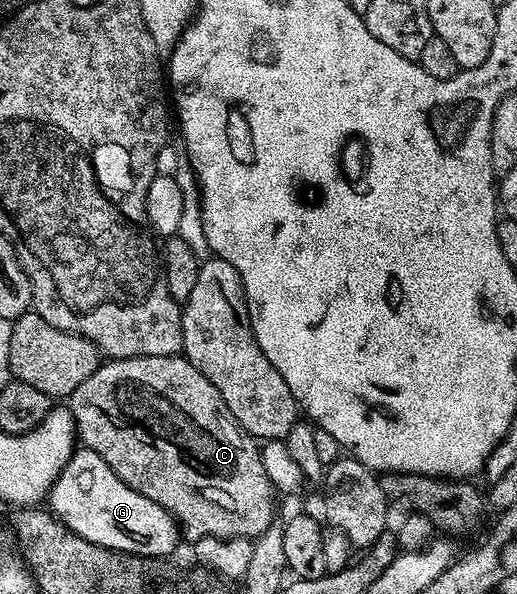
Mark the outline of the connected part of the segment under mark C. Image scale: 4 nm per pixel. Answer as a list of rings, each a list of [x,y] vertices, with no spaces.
[[[182,354],[162,355],[161,357],[138,355],[135,359],[112,359],[104,362],[81,385],[77,385],[77,389],[69,397],[69,410],[75,422],[75,434],[78,442],[86,450],[101,456],[105,465],[109,465],[109,469],[113,469],[113,473],[117,473],[117,477],[121,477],[121,481],[125,481],[125,485],[137,489],[137,493],[149,497],[149,501],[155,501],[157,505],[164,507],[175,518],[182,534],[186,538],[188,535],[191,541],[212,537],[254,540],[276,518],[275,503],[271,500],[273,488],[265,473],[265,467],[262,465],[260,448],[257,446],[256,440],[248,435],[240,427],[238,421],[231,416],[221,393],[217,393],[213,381],[209,381],[209,377],[205,377],[205,373],[197,370],[188,359],[183,358]]]

